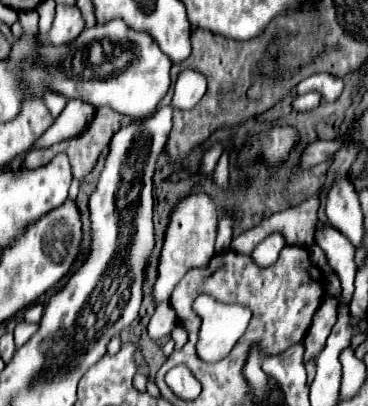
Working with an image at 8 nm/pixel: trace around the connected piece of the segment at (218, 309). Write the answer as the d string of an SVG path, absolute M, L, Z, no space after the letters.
M198 297L193 303L193 309L201 318L196 345L198 357L204 363L216 363L224 359L250 323L248 307L216 303L214 299Z

